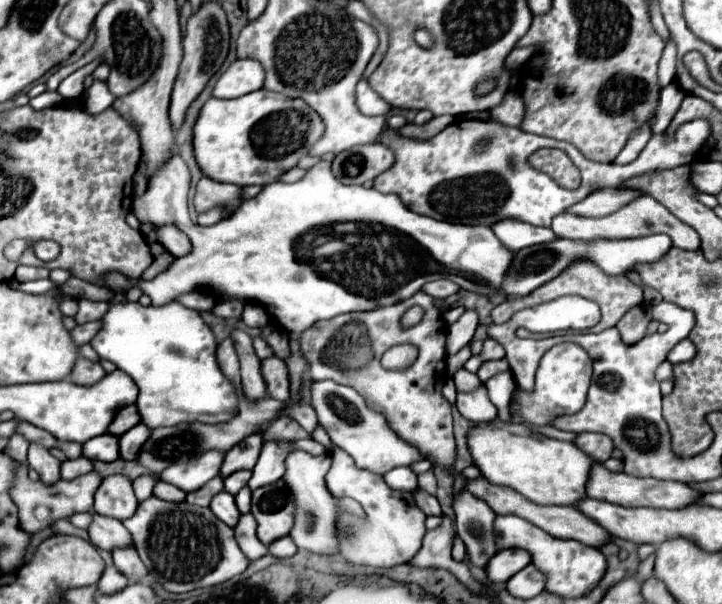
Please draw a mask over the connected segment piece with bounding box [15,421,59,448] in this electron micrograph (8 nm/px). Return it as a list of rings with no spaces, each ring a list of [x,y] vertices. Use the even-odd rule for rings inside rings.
[[[19,421],[15,433],[20,433],[21,435],[24,435],[24,437],[26,437],[26,439],[28,439],[30,443],[41,443],[47,448],[59,447],[59,441],[49,432],[35,427],[34,425],[25,421]]]

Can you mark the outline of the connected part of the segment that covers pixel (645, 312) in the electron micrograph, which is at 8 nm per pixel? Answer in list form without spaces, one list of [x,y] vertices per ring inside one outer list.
[[[636,305],[632,307],[620,321],[618,331],[622,335],[624,343],[636,343],[646,335],[646,327],[652,321],[652,307],[650,305]]]

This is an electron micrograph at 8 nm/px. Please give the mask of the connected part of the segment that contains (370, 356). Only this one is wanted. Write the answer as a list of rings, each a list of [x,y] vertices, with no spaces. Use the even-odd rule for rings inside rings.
[[[418,291],[398,305],[362,311],[362,313],[344,313],[328,321],[316,321],[306,329],[298,341],[304,359],[310,365],[310,379],[332,379],[342,385],[354,387],[366,401],[368,409],[386,417],[390,429],[406,443],[414,445],[424,459],[452,469],[456,457],[456,443],[452,433],[452,407],[442,397],[442,385],[448,377],[446,371],[446,323],[440,315],[436,299],[424,291]],[[420,305],[424,309],[424,319],[410,329],[400,327],[400,317],[412,307]],[[410,343],[418,347],[418,357],[408,369],[388,371],[380,365],[384,351],[394,345]]]

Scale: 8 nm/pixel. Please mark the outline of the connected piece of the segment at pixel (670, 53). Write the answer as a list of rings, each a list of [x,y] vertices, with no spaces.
[[[669,38],[658,65],[658,82],[661,88],[674,80],[676,69],[676,43]]]

